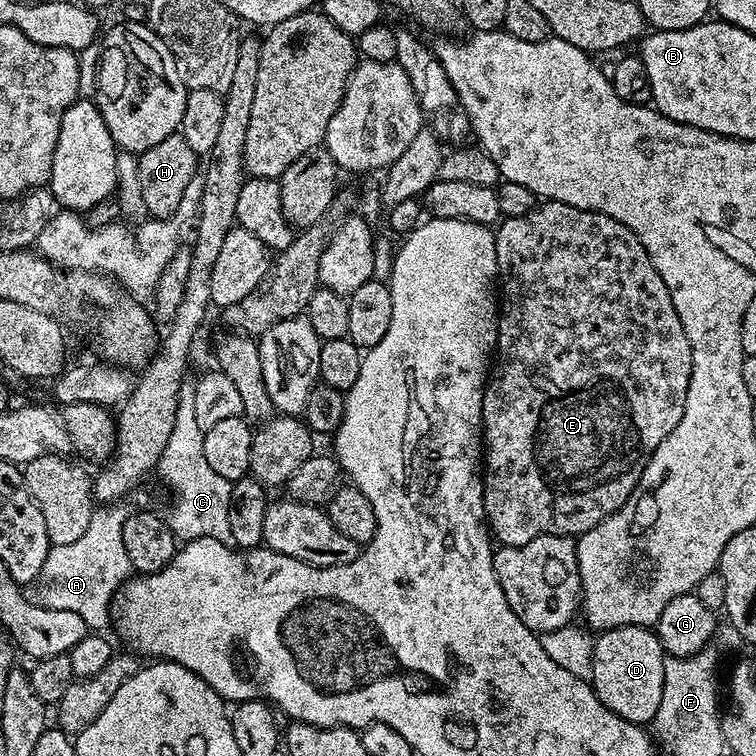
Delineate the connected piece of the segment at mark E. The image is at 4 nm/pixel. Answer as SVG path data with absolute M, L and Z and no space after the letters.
M544 200L526 214L501 219L494 235L498 319L494 324L494 363L482 398L484 518L491 535L501 545L522 546L539 536L578 538L623 506L654 450L658 450L670 430L682 422L682 414L686 410L686 390L690 386L692 373L692 343L690 338L686 338L682 318L678 318L678 310L674 310L674 302L666 282L662 282L662 274L654 270L650 254L646 254L642 242L638 242L638 238L629 228L622 226L622 222L601 212L582 210L557 200Z

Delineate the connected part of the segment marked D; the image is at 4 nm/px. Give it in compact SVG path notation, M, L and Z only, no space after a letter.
M627 624L603 629L592 646L592 679L596 697L620 720L637 726L651 725L662 706L666 653L651 627Z

